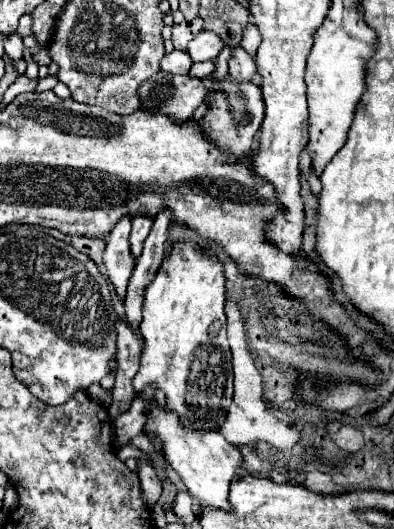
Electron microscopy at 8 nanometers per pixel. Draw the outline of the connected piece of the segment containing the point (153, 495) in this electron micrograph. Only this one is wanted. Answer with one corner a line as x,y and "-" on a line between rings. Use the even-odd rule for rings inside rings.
138,460
138,464
140,464
138,476
140,476
142,500
144,500
144,504
148,504
148,508
152,508
152,506
158,502
160,494
162,494
162,486
160,486
160,482
158,482
158,478
156,478
154,468
150,468
144,460

